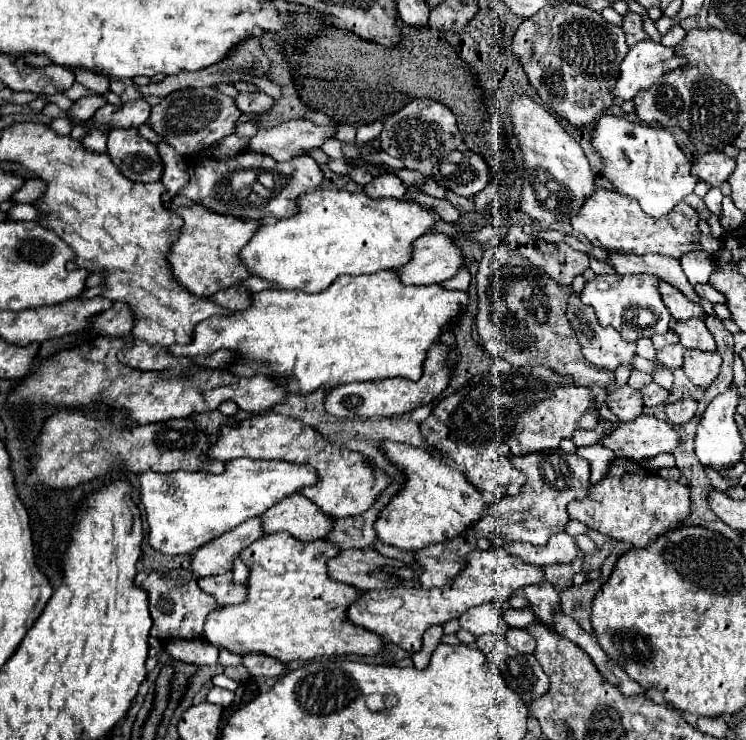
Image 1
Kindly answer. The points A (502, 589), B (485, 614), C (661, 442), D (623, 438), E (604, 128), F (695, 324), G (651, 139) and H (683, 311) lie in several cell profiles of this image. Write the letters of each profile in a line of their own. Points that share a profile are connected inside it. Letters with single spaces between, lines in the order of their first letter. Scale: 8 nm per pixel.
A
B
C D
E G
F
H

